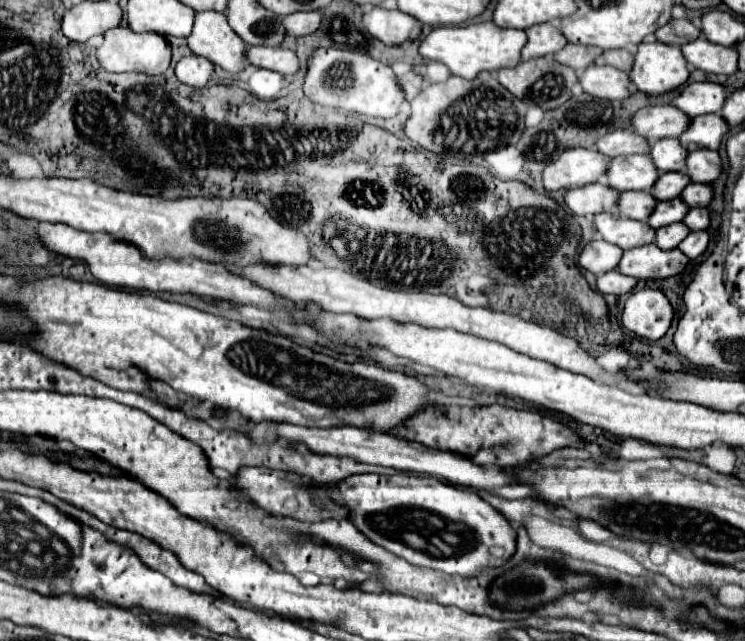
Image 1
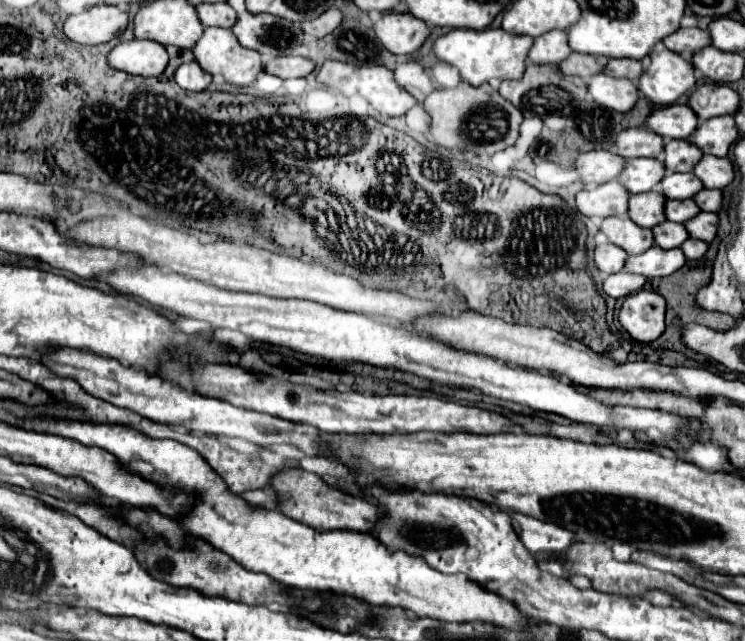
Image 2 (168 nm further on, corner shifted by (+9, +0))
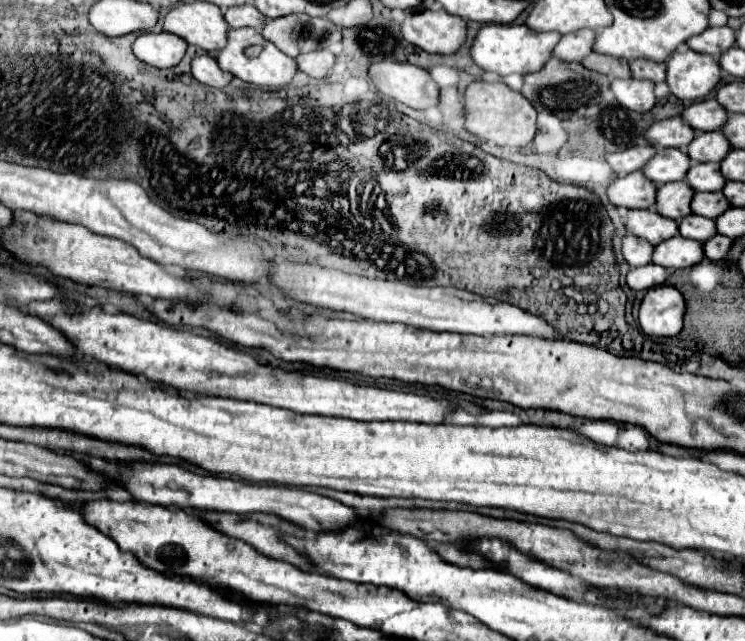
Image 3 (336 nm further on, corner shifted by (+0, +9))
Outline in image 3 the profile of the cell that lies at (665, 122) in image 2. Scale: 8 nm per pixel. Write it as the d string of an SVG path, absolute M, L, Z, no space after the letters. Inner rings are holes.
M707 98L707 100L699 100L693 102L691 106L687 106L681 112L681 118L697 132L707 132L707 130L719 130L721 124L725 122L725 116L729 116L725 112L725 108L721 108L717 104L715 98Z

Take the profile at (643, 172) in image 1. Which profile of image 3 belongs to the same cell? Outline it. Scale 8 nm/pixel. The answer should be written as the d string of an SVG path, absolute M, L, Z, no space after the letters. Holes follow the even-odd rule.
M663 148L657 150L655 156L643 166L645 178L655 184L665 184L673 180L683 180L685 172L689 170L691 160L677 148Z

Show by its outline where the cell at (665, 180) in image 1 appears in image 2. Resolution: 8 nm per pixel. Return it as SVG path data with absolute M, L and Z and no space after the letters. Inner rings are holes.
M668 173L662 179L662 193L668 199L692 199L698 189L704 189L704 185L694 173Z

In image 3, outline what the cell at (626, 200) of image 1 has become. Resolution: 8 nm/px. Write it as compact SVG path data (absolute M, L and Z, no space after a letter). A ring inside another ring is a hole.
M685 180L667 182L667 184L657 186L655 210L657 210L657 214L677 222L689 214L691 198L693 198L693 190L689 188L689 184L685 184Z

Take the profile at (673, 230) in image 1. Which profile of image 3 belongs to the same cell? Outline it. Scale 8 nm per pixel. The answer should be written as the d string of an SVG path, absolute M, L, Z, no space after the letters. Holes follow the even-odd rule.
M689 214L679 222L679 234L683 238L691 238L697 242L705 242L709 236L717 234L717 230L713 228L713 220L703 218L703 216L695 216Z

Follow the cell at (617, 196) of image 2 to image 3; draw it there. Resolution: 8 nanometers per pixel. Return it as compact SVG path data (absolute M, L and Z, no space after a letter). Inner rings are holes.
M631 172L609 184L607 198L613 206L651 210L655 204L655 190L657 186L651 180L645 180L641 172Z

